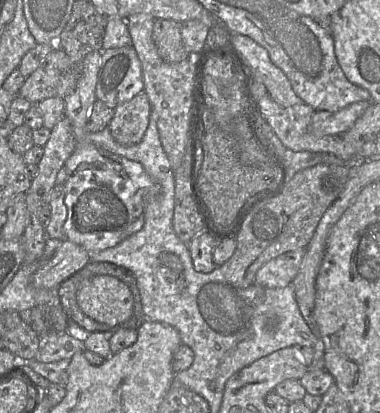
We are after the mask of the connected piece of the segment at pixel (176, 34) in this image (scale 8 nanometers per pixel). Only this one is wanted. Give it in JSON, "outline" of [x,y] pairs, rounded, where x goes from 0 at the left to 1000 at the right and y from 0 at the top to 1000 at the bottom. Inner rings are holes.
{"outline":[[[408,46],[403,99],[418,133],[445,153],[468,153],[492,143],[492,126],[476,82],[479,56],[447,46]]]}

